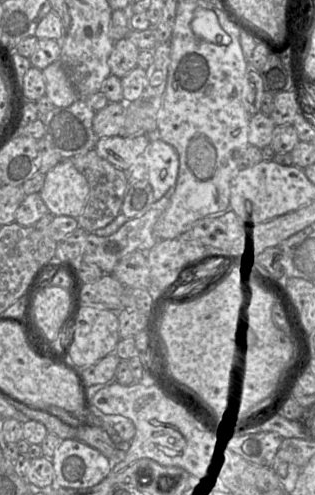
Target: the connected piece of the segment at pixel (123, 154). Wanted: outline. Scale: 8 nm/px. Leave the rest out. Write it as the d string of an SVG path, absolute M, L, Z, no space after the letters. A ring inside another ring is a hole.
M153 136L99 138L94 150L113 166L126 171L146 149Z

